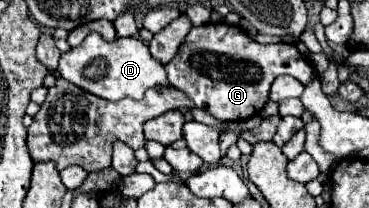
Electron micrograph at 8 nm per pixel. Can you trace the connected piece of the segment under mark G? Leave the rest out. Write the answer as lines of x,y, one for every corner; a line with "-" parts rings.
207,23
191,27
179,53
165,65
167,79
181,89
199,109
205,109
219,121
245,121
257,115
269,99
269,87
279,75
291,75
309,85
317,73
307,57
293,43
261,45
253,41
239,25

